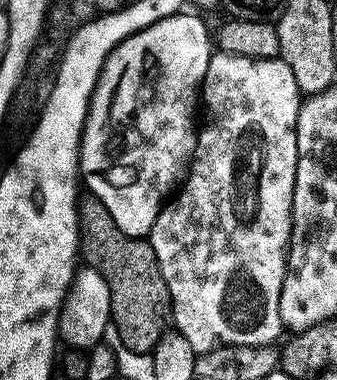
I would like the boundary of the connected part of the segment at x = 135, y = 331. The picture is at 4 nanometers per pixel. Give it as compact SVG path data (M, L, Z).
M91 196L79 199L76 207L76 229L80 231L78 254L91 269L97 270L110 288L111 329L122 336L122 344L139 354L151 354L155 350L161 335L166 332L164 326L170 322L172 297L168 295L166 280L154 256L154 248L147 237L135 238L122 232L114 224L114 216L106 212L106 204Z

